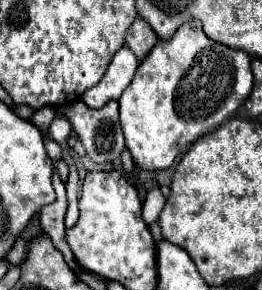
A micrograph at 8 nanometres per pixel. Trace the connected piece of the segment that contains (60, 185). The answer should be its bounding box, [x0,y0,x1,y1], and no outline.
[40,165,78,270]

